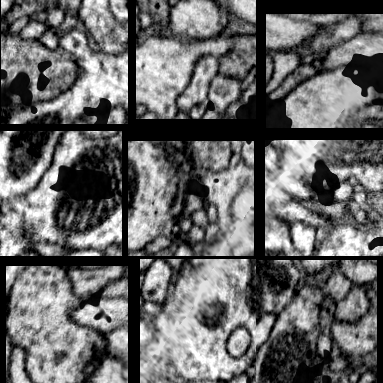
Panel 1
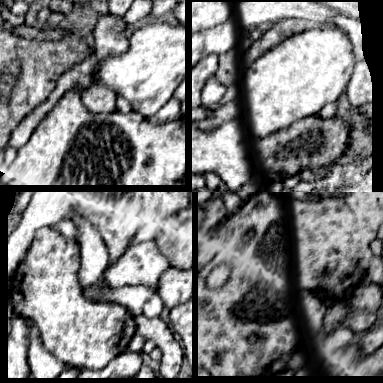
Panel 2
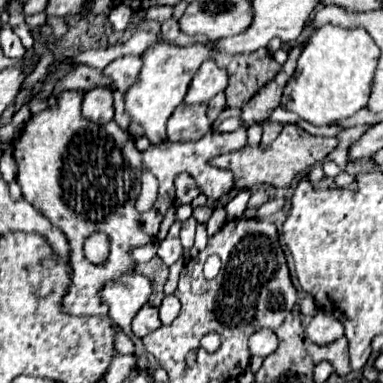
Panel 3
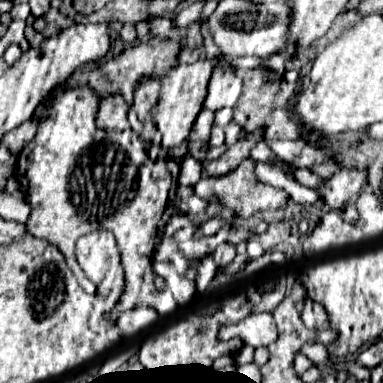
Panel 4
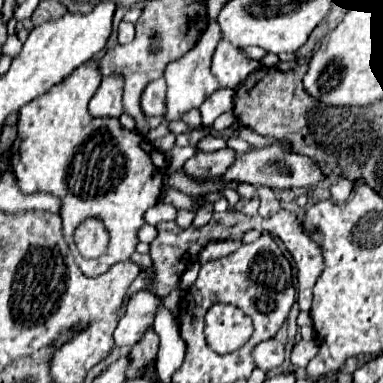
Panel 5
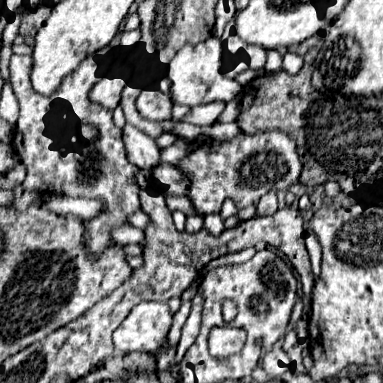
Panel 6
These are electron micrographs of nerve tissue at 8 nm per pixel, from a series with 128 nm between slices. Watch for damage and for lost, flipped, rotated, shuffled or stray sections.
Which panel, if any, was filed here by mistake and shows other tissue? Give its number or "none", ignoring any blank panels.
none

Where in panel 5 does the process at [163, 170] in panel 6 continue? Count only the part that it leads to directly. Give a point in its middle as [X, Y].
[204, 167]

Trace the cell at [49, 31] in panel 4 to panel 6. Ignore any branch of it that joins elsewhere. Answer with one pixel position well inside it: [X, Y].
[31, 24]

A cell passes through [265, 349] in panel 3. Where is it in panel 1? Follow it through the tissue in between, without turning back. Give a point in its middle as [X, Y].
[261, 331]

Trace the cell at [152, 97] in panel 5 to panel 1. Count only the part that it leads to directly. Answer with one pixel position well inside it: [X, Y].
[113, 37]

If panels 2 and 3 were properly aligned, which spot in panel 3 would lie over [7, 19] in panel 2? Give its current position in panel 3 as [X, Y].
[14, 42]

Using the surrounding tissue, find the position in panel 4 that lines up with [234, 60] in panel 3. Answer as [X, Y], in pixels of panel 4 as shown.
[239, 75]

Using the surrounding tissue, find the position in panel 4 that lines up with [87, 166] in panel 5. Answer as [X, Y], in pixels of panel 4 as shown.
[92, 181]

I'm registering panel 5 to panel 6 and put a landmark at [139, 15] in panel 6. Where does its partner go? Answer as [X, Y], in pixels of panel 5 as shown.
[135, 15]

